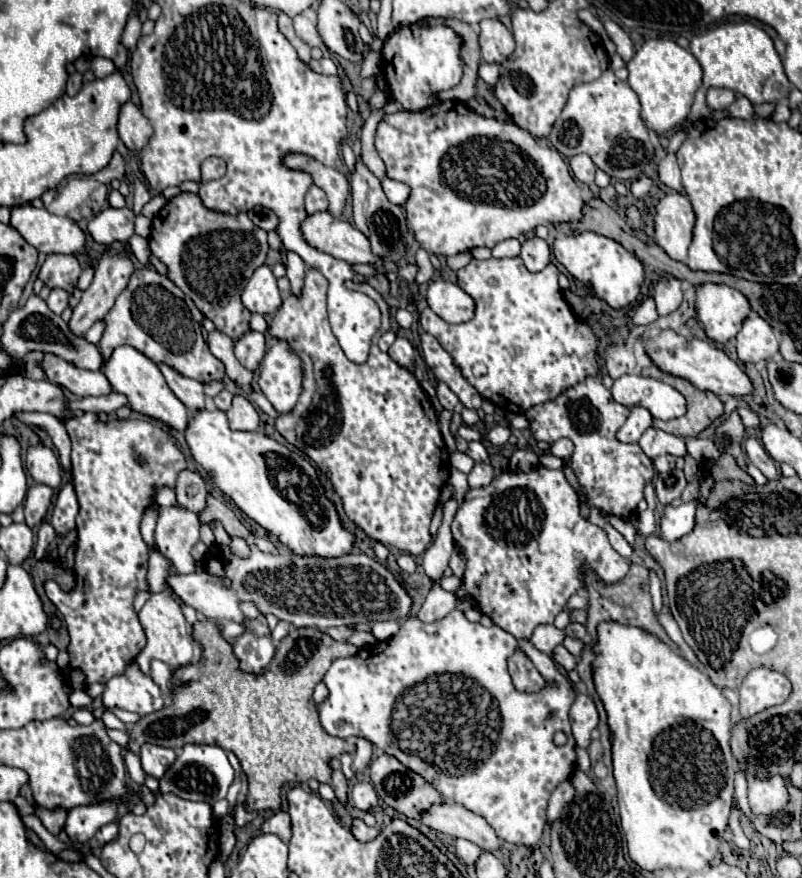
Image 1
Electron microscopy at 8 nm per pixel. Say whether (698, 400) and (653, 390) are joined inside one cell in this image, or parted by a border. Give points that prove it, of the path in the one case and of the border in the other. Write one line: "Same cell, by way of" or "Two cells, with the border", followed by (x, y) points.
Two cells, with the border (638, 372), (643, 377), (658, 379), (674, 387), (677, 391), (681, 392), (681, 395), (685, 396), (686, 415), (679, 417)

